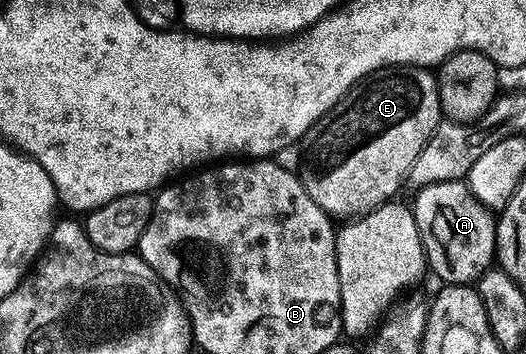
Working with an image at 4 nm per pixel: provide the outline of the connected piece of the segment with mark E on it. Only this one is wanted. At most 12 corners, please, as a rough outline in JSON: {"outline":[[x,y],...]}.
{"outline":[[391,66],[301,138],[299,177],[334,220],[406,185],[443,120],[437,78]]}

